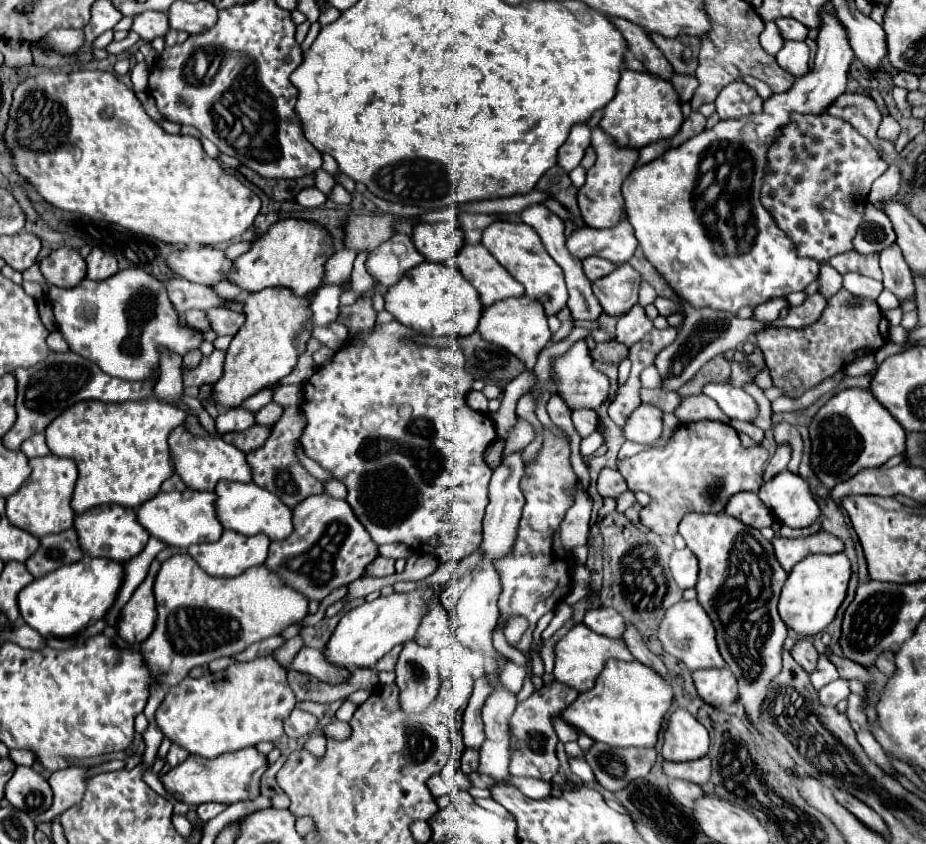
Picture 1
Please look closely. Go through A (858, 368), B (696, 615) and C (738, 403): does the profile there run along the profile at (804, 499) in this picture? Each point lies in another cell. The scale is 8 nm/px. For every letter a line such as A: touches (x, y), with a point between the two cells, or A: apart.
A: apart
B: apart
C: apart

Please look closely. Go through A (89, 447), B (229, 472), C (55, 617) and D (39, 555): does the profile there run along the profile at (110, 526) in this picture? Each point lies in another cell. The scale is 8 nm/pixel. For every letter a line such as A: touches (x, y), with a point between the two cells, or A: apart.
A: touches (105, 505)
B: apart
C: touches (103, 558)
D: touches (78, 541)

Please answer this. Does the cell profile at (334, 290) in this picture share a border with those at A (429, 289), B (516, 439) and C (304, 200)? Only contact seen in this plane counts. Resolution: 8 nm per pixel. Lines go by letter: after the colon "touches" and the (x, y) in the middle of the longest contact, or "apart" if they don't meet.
A: apart
B: apart
C: apart

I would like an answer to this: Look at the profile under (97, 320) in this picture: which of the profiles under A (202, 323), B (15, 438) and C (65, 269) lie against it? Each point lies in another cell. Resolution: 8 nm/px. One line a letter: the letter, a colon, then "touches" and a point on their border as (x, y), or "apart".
A: touches (190, 324)
B: touches (106, 372)
C: touches (69, 287)

